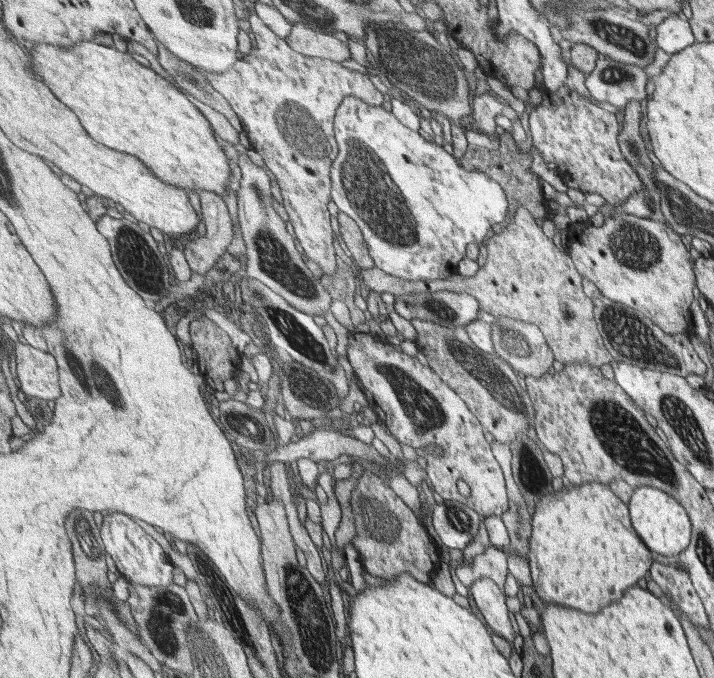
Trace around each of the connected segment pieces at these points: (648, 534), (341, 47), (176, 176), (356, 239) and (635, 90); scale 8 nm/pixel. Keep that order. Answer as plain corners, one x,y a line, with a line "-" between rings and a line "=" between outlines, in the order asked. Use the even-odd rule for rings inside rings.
640,487
636,489
630,506
636,530
656,554
675,559
691,543
690,514
670,493
656,487
=
299,22
295,24
292,34
287,41
298,52
306,56
320,57
336,62
352,60
352,48
347,42
336,38
333,33
323,33
322,30
311,28
310,22
=
84,40
70,47
61,47
50,43
38,43
32,52
34,72
46,80
46,84
56,92
82,120
82,124
96,136
101,144
109,148
128,152
138,156
148,163
148,167
157,176
184,189
195,189
197,193
216,192
223,196
226,189
231,189
232,158
222,150
216,139
214,128
202,110
186,98
184,92
163,78
152,68
140,64
128,51
120,52
116,47
110,47
97,40
=
342,210
339,211
338,219
344,242
346,242
353,255
353,260
360,269
374,269
377,267
377,263
371,257
371,250
363,228
358,224
357,220
=
603,56
598,59
596,70
587,75
586,86
600,102
610,102
625,110
632,101
648,100
648,85
652,80
642,66

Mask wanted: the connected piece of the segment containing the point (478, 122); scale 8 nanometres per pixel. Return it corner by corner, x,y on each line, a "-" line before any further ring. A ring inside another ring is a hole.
482,89
473,101
473,115
470,120
463,124
473,127
474,130
484,131
486,135
497,132
498,122
496,116
504,112
504,101
496,94
486,89

